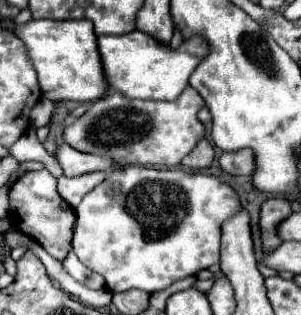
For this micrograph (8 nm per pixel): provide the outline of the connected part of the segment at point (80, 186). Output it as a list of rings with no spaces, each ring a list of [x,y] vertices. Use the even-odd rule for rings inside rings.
[[[95,171],[95,173],[85,173],[81,177],[59,177],[57,183],[59,183],[59,195],[71,205],[71,207],[77,207],[81,203],[81,199],[91,191],[95,189],[99,183],[103,183],[105,179],[105,173],[103,171]]]

